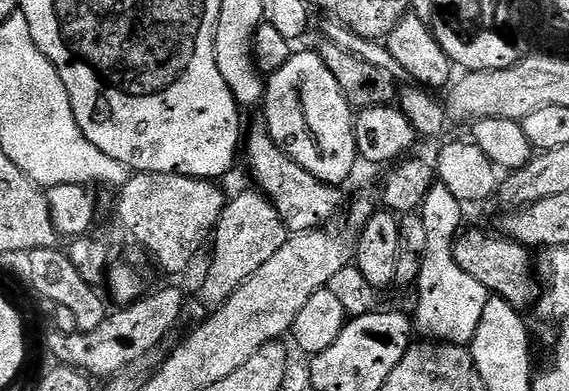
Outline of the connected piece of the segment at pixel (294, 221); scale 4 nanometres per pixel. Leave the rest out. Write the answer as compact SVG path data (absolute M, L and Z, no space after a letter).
M257 121L246 131L246 151L248 147L248 163L252 166L252 179L260 194L272 202L278 215L288 226L293 235L303 231L314 231L328 225L328 222L340 211L344 203L344 195L339 186L323 183L313 179L298 161L294 161L283 149L276 144L274 137L270 137L268 125Z

